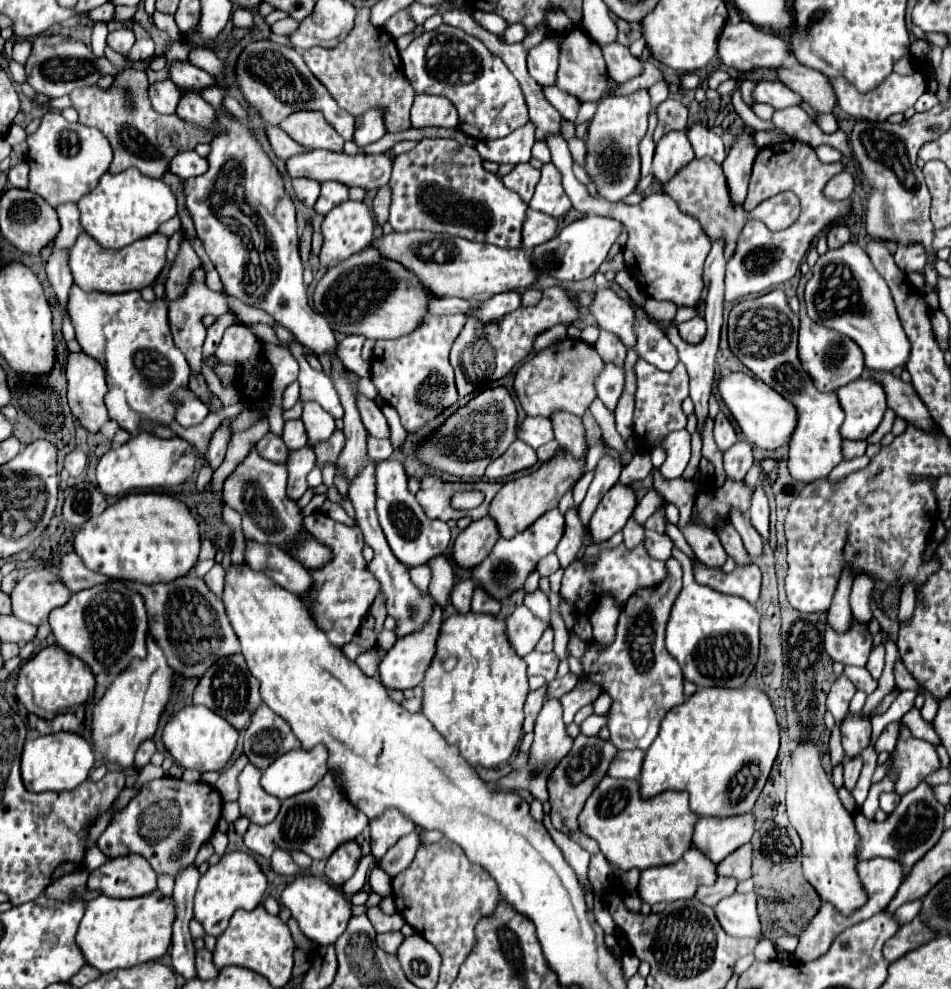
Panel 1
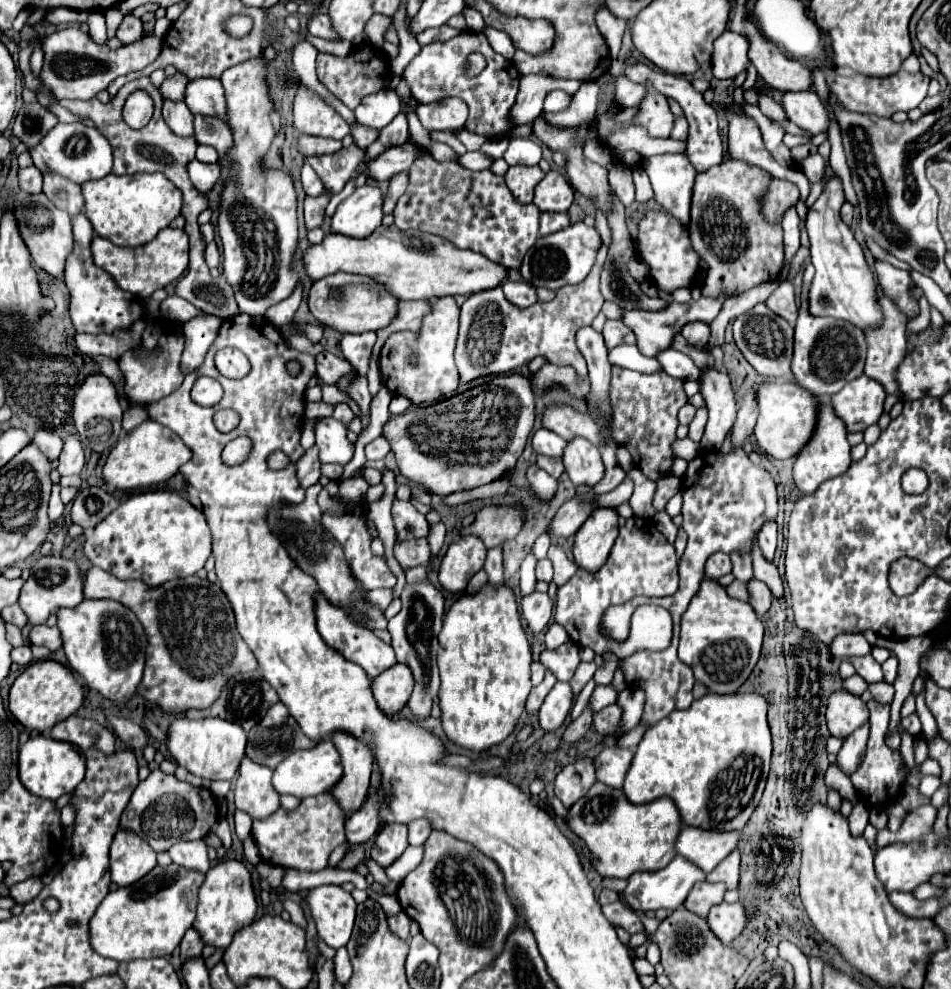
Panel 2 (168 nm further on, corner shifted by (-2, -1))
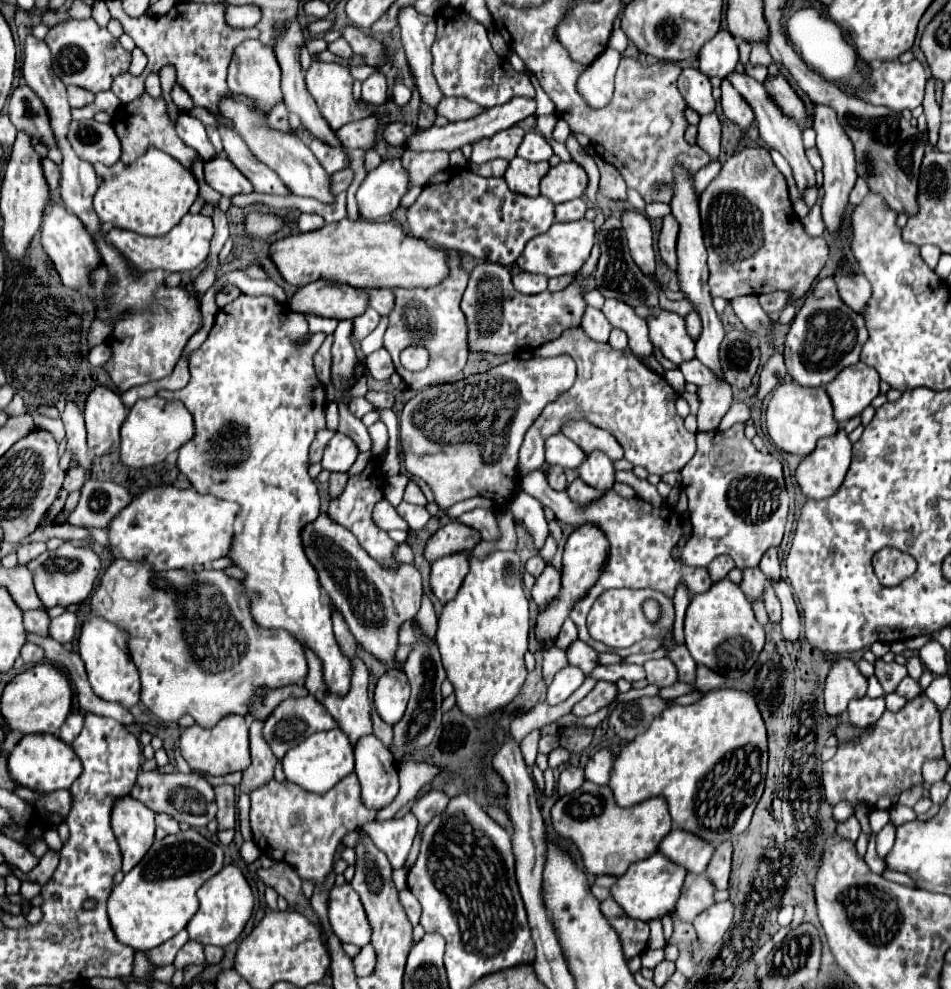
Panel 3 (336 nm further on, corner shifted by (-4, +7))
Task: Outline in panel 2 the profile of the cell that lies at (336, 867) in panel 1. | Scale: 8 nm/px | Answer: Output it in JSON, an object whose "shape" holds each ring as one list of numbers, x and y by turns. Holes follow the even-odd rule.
{"shape":[[376,793,374,797,368,797,364,807,346,821,346,841,350,845,366,843,376,833,380,805,382,805,382,799,378,799,378,793]]}

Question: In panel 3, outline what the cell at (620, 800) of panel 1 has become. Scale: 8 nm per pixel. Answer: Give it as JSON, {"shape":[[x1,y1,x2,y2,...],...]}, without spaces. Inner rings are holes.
{"shape":[[584,781,580,789,554,803,552,827,560,839,576,845,586,871,592,875,620,877,632,863,656,853,656,847,672,829,672,819,668,815,668,805,660,797,620,809,612,799,610,787]]}

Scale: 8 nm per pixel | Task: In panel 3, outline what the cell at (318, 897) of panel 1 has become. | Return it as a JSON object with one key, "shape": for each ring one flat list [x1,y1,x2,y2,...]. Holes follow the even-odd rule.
{"shape":[[350,883,342,887,332,887,330,891,330,923,334,933,344,943,354,943,364,947,370,943,372,927,368,915,362,907,358,893,350,887]]}

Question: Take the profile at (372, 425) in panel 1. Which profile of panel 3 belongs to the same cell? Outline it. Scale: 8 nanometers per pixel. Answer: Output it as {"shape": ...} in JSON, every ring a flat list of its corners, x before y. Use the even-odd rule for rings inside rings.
{"shape":[[570,355,532,357,528,361,512,359,456,383,432,385,404,405,400,445,406,471,428,483,434,501,442,509,470,497,490,499,500,509,496,515,500,537,496,541,482,539,472,549,480,559,496,549,516,549,516,527,512,525,514,517,508,511,508,503,520,485,518,451,522,439,540,417,540,411,568,391,574,379,576,363]]}

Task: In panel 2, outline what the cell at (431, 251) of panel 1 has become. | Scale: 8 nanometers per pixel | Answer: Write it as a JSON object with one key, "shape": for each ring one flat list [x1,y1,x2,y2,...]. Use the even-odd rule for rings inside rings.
{"shape":[[380,225,366,239,350,239,346,235,328,233,320,245,312,245,304,255,306,271,316,281,336,271,370,275,394,291,398,299,432,299,432,297,470,297,480,291,496,289,508,277,508,269,468,249,458,249,450,241,416,229,398,229,396,225]]}

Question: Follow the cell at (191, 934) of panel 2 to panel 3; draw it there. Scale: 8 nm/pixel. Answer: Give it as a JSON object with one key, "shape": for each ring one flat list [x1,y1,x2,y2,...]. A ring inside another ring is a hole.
{"shape":[[192,939,178,951,178,955,176,955,172,965,176,969,182,969,182,967,186,967,190,963,194,963,194,965,204,965,206,963,206,959,204,959,204,947,200,943,192,941]]}

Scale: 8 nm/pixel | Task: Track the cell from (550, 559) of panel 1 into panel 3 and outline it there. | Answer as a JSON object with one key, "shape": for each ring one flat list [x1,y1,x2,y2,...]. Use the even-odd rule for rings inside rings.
{"shape":[[530,557,528,561,526,561,526,571,530,573,530,575,534,575,534,577,538,577,540,573,542,573,542,569,546,567,546,561,542,559,542,557]]}

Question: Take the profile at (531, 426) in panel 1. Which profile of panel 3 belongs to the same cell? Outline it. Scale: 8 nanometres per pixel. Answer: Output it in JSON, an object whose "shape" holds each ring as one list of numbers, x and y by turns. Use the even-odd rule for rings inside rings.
{"shape":[[552,435,546,441,546,461,560,465,562,469,578,469,580,463,586,459,584,451,576,447,566,435]]}

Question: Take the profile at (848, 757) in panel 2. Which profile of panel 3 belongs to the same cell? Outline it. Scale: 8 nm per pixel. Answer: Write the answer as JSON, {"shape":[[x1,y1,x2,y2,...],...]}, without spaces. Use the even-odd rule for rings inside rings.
{"shape":[[868,695,860,697,860,699,852,699,852,703,848,703,848,721,854,725,870,725,876,719,880,719,880,715,886,711,884,705,884,697,876,697,870,699]]}

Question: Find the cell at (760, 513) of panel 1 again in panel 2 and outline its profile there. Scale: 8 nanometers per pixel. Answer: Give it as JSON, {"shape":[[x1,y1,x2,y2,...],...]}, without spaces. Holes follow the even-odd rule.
{"shape":[[766,521,758,531,758,545,766,559,772,561,776,551,776,521]]}

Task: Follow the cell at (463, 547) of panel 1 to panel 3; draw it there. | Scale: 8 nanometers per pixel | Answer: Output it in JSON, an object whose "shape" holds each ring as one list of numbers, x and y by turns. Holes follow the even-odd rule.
{"shape":[[466,553,448,555,448,557,438,559,436,563,432,563,430,589,442,605,446,605,448,601,452,601,456,597,466,573,468,573]]}

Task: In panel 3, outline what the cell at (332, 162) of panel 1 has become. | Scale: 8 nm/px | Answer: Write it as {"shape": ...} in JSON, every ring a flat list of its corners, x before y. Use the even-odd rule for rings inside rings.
{"shape":[[512,99,512,103,506,103,504,107,492,107,492,109,486,109,484,113,480,113,478,117,474,119,468,119,468,121,458,121,458,123,448,123,446,127,430,127,430,129,422,129,418,133,414,133,410,139,408,139,408,145,406,149,416,149,416,151,436,151,436,149,444,149,444,151,454,151,454,149,460,149,462,145,466,143,476,143,484,137,490,137,494,135,496,131,500,129,508,129,512,127,514,123,530,117,536,113,536,101,534,99]]}

